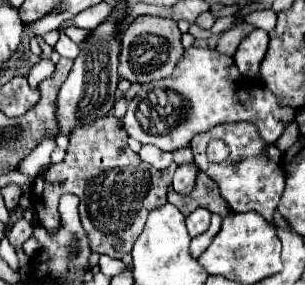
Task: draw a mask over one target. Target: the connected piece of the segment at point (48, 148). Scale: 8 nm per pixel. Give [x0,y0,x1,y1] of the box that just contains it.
[18,140,56,176]

